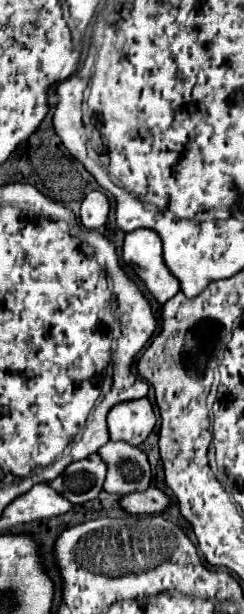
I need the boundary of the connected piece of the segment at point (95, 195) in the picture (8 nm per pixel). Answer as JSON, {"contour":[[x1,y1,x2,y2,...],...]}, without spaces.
{"contour":[[89,192,81,204,81,224,87,230,97,230,107,222,109,200,101,192]]}

